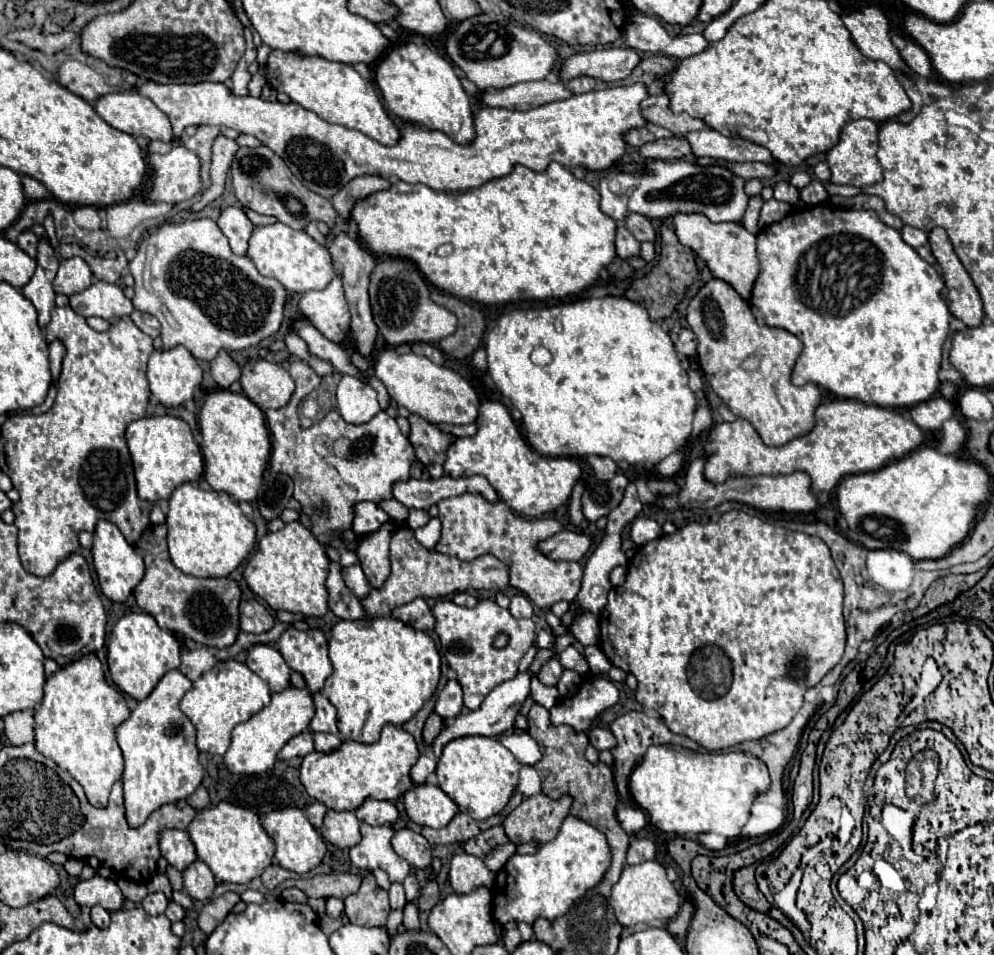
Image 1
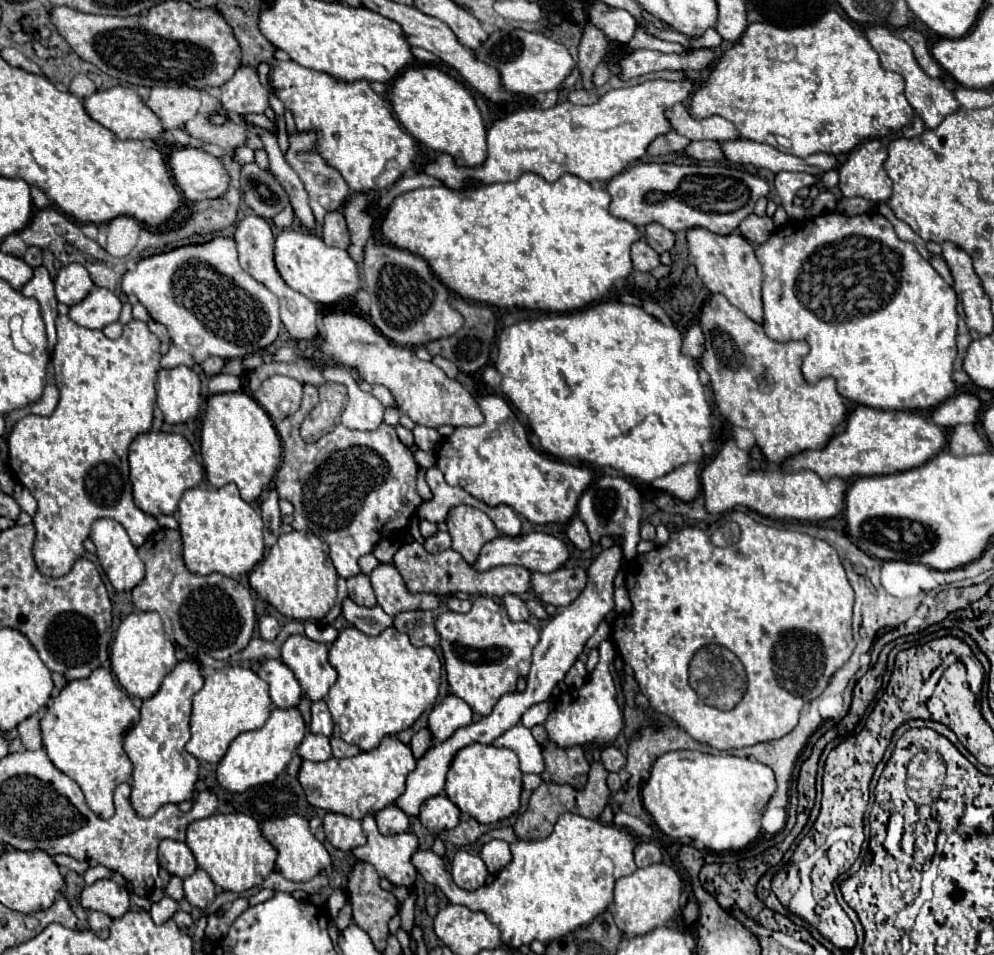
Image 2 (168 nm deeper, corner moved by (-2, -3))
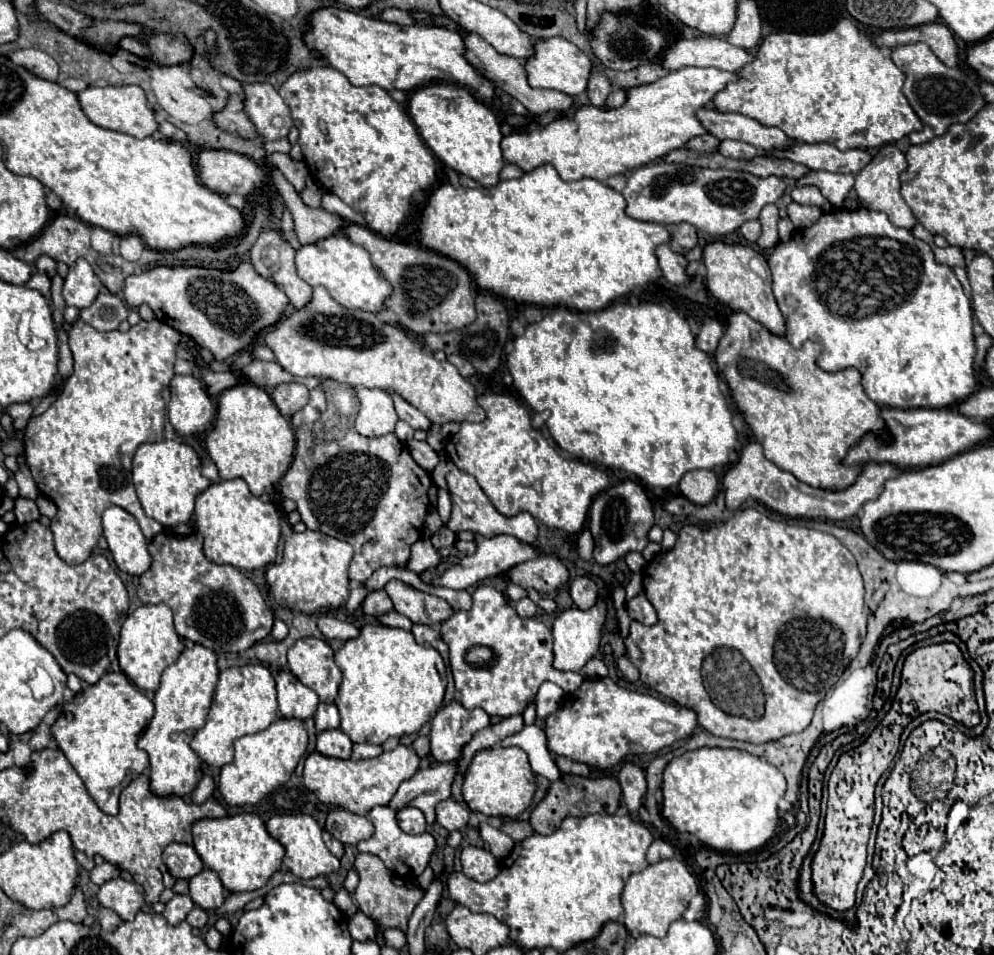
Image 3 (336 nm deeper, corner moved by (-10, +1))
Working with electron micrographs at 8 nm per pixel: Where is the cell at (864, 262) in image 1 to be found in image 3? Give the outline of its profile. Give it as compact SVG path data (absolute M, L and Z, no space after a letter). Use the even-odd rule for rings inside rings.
M869 208L859 210L831 210L825 212L813 226L795 230L789 242L779 242L771 256L769 256L769 268L773 276L773 294L779 304L779 310L785 318L785 338L791 346L801 348L805 340L815 340L823 344L823 350L817 358L817 366L825 372L837 372L843 368L857 368L861 372L861 386L865 394L877 402L879 406L891 406L891 408L945 408L953 402L963 402L969 394L975 390L975 374L973 374L973 356L975 356L975 344L973 344L973 314L969 298L963 292L963 286L955 278L953 270L945 264L937 264L933 258L933 252L929 244L915 238L909 230L899 228L891 224L887 214L875 212Z

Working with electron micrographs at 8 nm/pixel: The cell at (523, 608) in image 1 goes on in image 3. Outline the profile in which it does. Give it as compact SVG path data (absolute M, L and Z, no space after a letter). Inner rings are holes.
M521 598L521 600L517 600L517 602L513 604L513 608L517 610L517 614L519 614L521 618L535 616L535 612L537 612L537 606L535 606L533 600L529 600L529 598Z

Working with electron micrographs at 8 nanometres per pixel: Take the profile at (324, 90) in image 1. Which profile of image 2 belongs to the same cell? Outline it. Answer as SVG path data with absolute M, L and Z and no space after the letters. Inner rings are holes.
M287 60L277 62L271 90L291 110L299 132L315 130L315 152L345 178L351 194L379 194L413 168L417 156L413 136L399 126L387 102L371 90L369 82L337 82L325 72Z

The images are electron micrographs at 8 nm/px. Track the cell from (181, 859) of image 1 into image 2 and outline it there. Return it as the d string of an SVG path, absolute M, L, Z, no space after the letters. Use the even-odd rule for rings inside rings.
M169 838L159 844L159 866L165 868L171 876L179 878L187 878L197 870L197 862L189 846L185 842Z

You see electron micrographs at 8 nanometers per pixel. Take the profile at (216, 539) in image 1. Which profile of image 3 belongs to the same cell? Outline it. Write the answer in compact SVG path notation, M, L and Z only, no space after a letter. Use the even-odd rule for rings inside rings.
M241 478L215 482L195 500L195 528L203 536L203 552L209 562L231 564L239 570L265 568L277 556L279 512L271 502L261 502Z

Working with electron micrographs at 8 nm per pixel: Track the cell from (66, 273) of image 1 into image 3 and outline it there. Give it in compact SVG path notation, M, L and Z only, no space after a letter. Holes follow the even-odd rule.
M79 258L73 268L69 268L69 274L65 276L63 284L63 298L69 306L75 308L87 308L97 298L101 290L101 282L95 276L93 268L87 264L85 258Z

